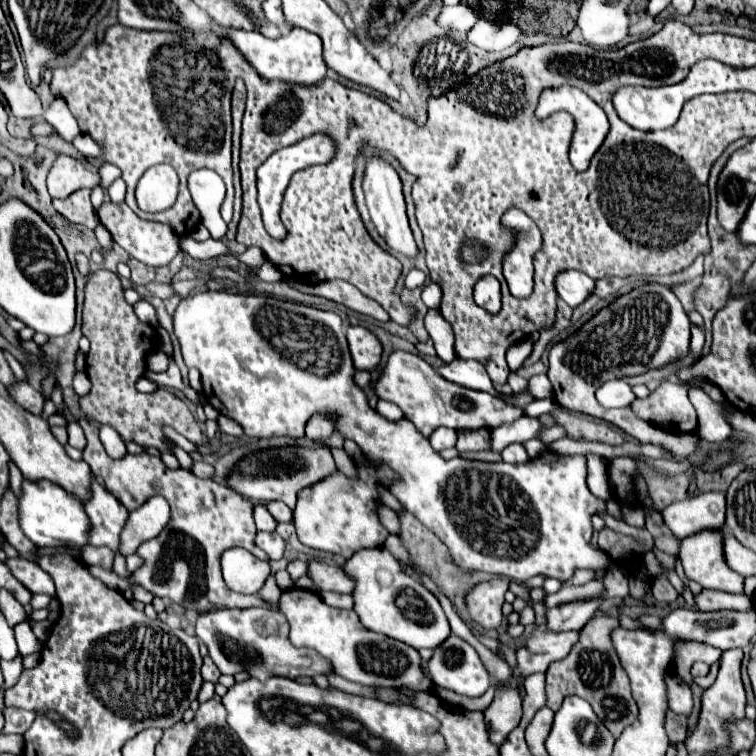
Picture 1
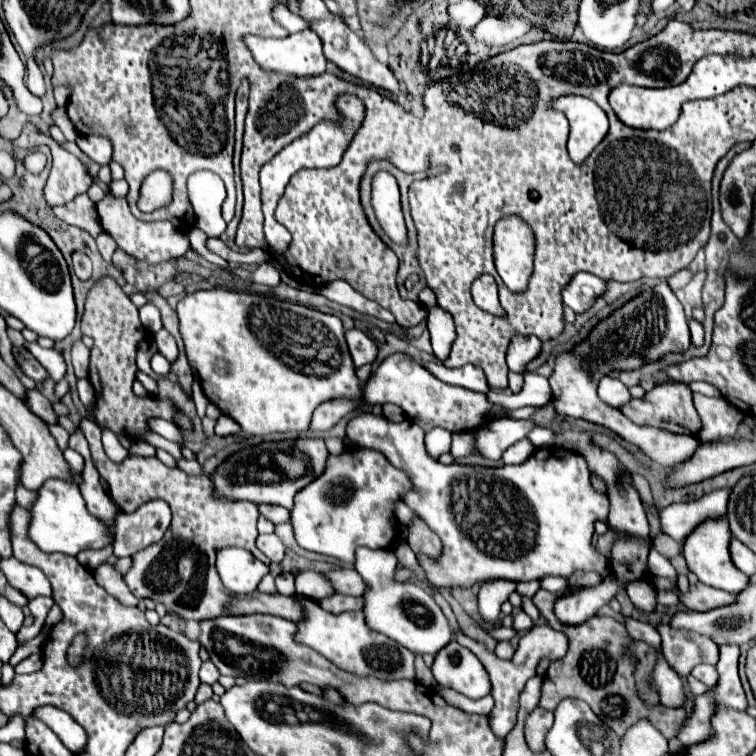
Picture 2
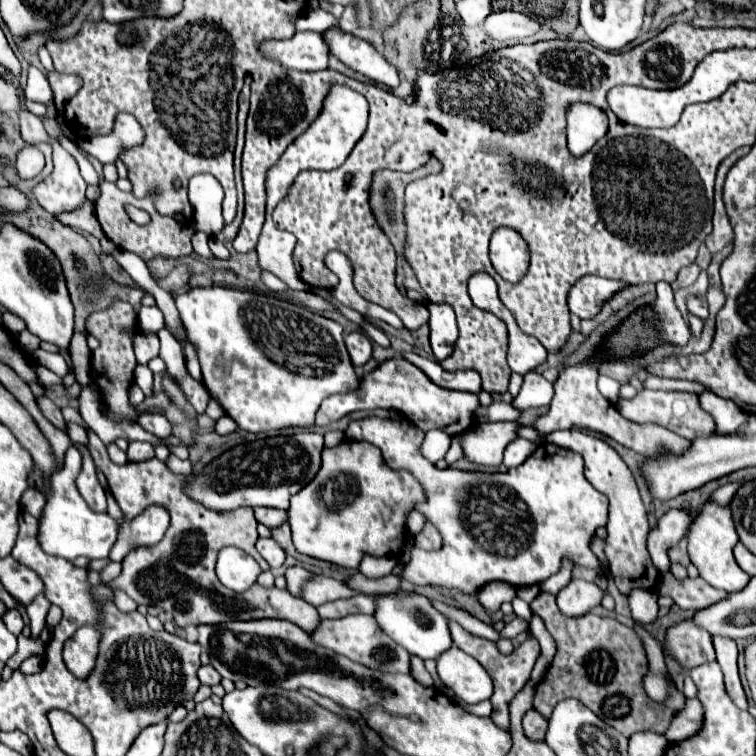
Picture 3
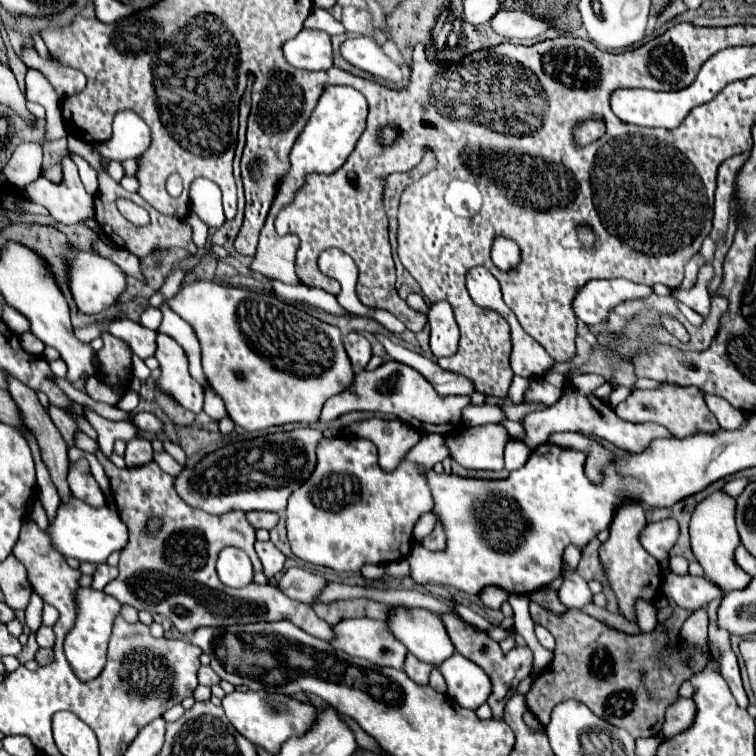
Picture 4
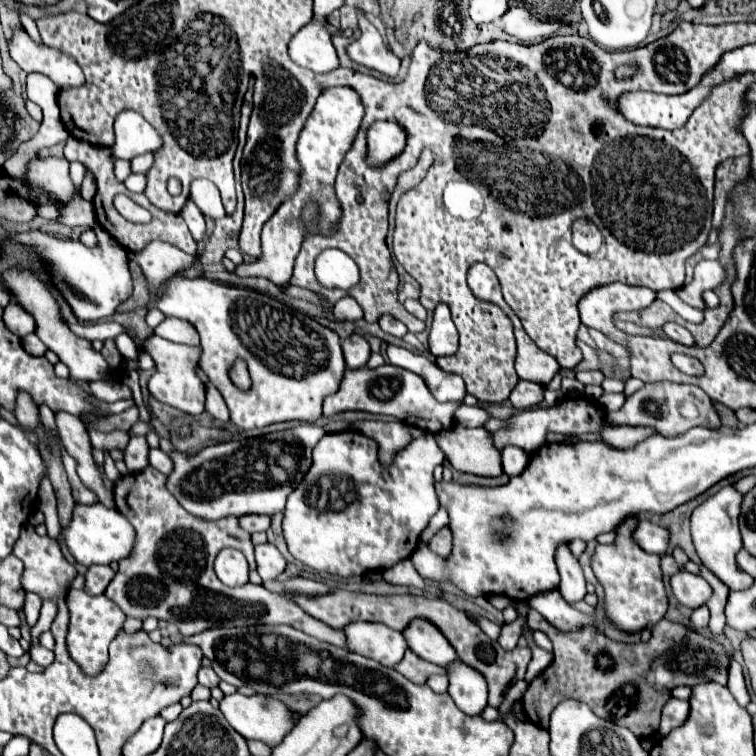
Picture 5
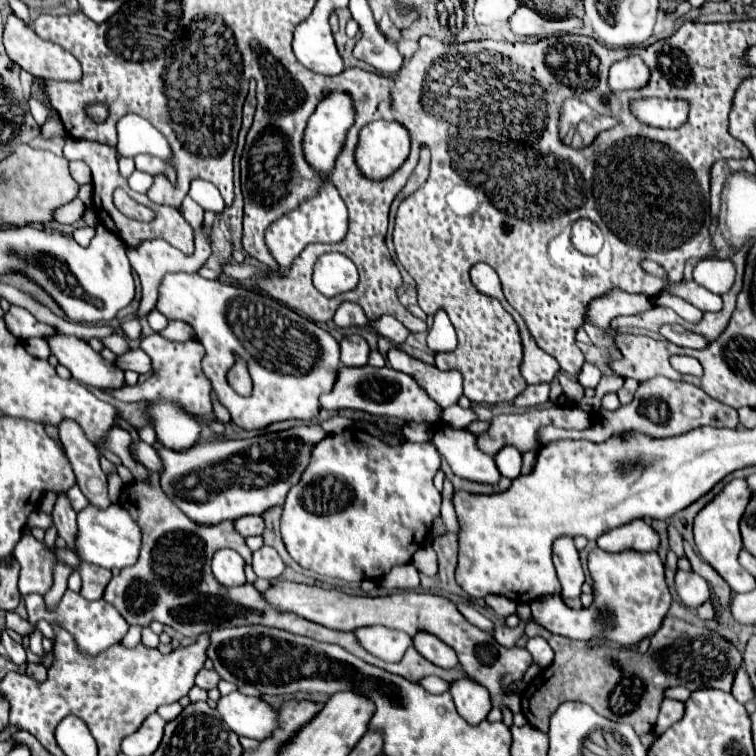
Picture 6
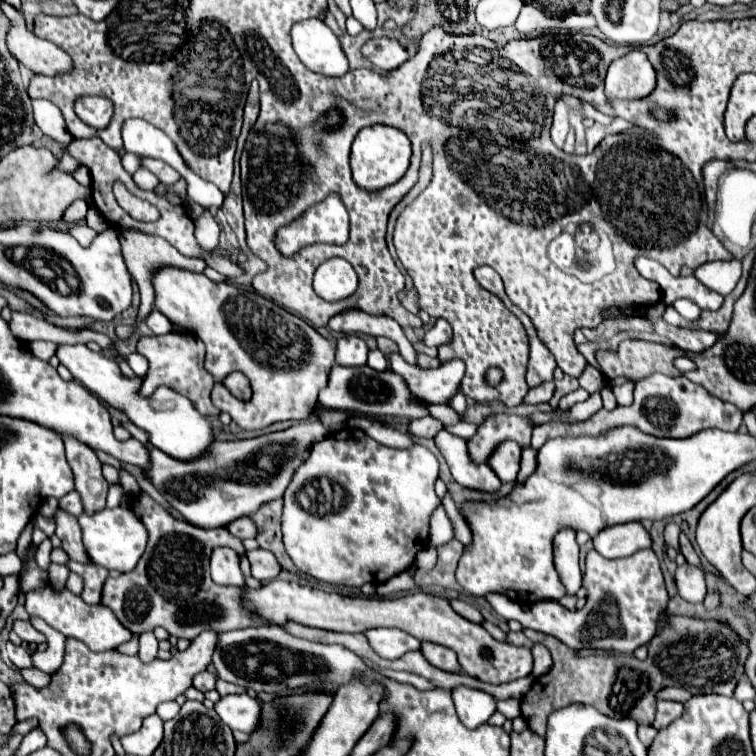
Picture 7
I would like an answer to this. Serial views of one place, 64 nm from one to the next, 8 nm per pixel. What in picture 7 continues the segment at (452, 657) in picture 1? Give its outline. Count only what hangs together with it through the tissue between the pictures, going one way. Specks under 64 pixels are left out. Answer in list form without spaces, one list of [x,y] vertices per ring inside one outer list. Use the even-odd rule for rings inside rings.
[[[456,686],[452,690],[452,698],[456,704],[458,718],[466,728],[476,728],[484,724],[496,710],[496,700],[488,692],[476,688]]]

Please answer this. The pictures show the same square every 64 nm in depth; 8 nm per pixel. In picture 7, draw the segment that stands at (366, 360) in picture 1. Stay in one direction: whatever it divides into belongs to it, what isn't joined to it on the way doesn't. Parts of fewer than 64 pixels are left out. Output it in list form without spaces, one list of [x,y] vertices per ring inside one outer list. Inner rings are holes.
[[[348,334],[348,336],[338,338],[336,364],[340,364],[340,366],[364,366],[366,358],[368,358],[368,346],[360,336]]]

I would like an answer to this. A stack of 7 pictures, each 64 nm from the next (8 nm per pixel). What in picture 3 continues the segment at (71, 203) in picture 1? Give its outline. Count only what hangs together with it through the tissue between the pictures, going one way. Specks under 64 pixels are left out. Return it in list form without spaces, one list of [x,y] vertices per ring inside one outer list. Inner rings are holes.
[[[86,200],[80,207],[72,212],[58,214],[56,219],[65,225],[77,227],[86,231],[96,238],[102,238],[102,236],[105,236],[101,225],[96,218],[94,203],[89,200]]]

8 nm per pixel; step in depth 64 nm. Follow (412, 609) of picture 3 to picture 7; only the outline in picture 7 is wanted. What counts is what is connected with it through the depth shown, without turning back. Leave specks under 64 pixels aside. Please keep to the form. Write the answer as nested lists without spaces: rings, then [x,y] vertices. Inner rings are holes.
[[[422,642],[420,652],[424,654],[424,658],[430,664],[434,664],[440,670],[446,670],[446,672],[458,672],[460,670],[460,664],[456,660],[456,652],[452,652],[450,648],[444,648],[444,646],[432,644],[432,642]]]

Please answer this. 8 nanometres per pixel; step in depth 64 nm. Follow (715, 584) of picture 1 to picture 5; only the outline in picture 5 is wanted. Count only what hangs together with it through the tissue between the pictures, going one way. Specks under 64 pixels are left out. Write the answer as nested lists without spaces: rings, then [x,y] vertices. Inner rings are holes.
[[[724,486],[720,492],[710,496],[692,512],[690,530],[692,542],[700,556],[702,566],[706,566],[716,578],[720,578],[730,590],[746,590],[752,584],[752,576],[738,568],[736,552],[742,548],[742,538],[738,532],[738,514],[740,514],[740,500],[742,494],[736,492],[732,486]]]

